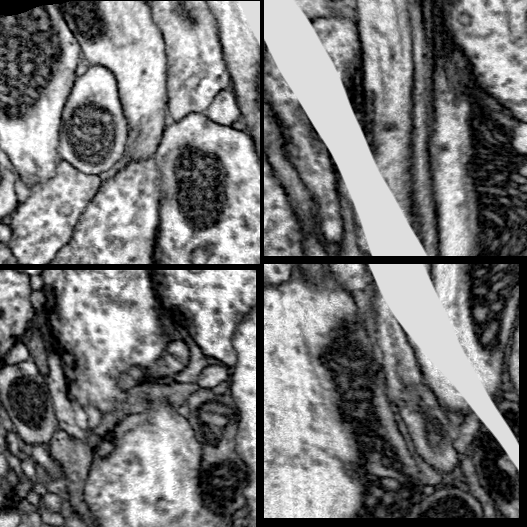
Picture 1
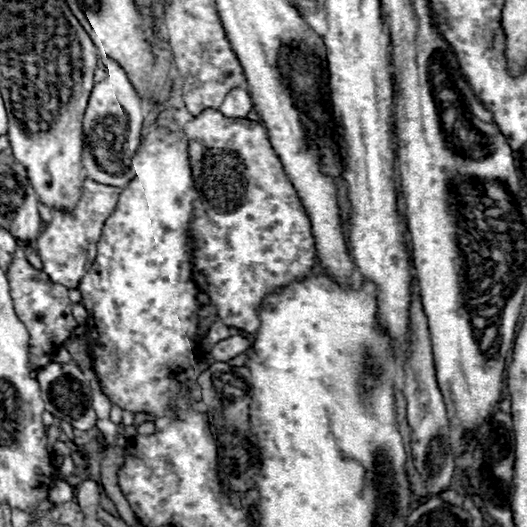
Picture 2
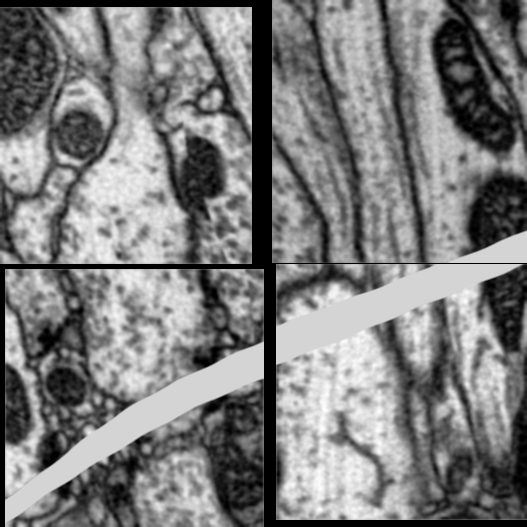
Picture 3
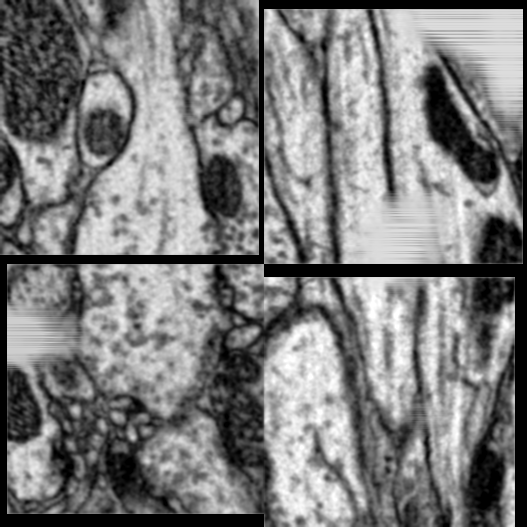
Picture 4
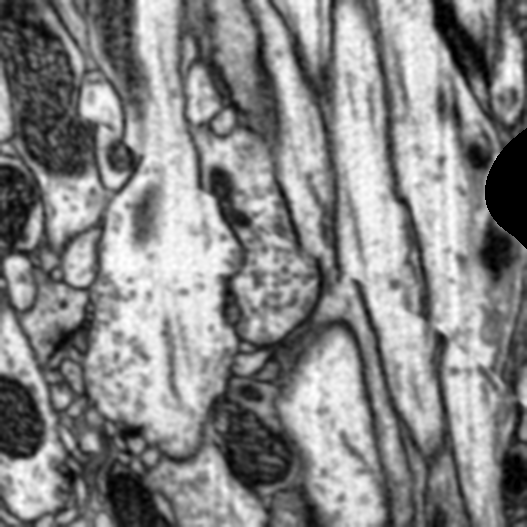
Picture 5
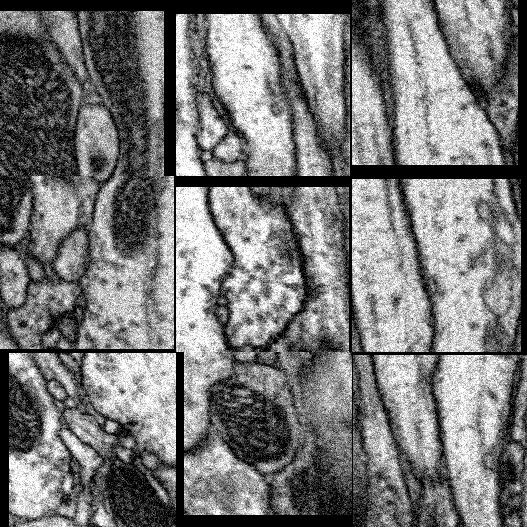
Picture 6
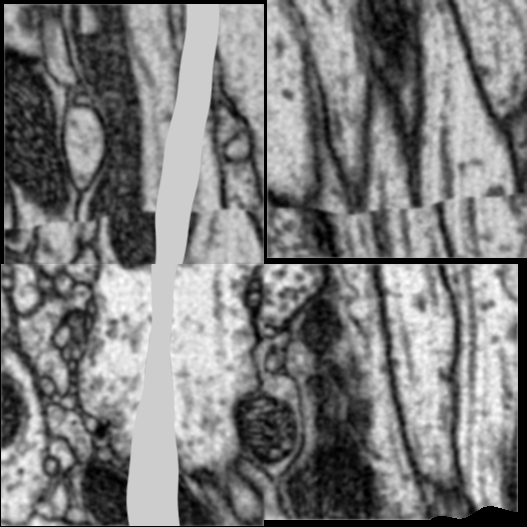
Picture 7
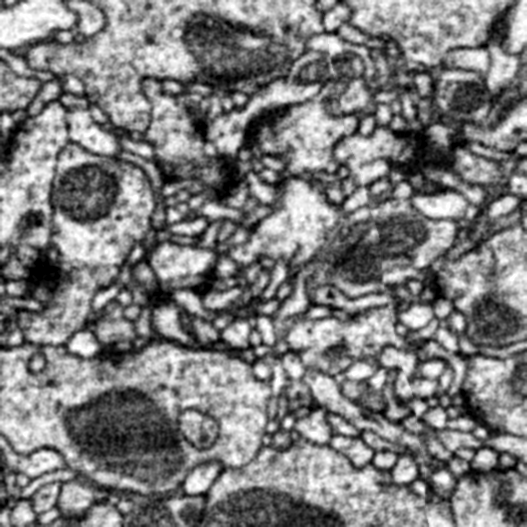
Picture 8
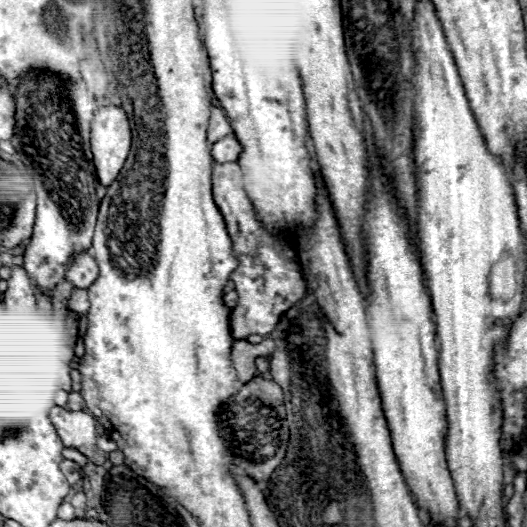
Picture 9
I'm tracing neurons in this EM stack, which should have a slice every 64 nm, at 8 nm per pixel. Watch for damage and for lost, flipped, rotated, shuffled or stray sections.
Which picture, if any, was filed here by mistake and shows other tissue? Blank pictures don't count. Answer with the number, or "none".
8

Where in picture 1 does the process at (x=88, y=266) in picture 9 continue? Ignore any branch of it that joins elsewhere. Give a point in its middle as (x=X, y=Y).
(x=44, y=223)

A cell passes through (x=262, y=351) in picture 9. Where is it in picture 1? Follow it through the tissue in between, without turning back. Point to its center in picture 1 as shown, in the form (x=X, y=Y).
(x=214, y=375)

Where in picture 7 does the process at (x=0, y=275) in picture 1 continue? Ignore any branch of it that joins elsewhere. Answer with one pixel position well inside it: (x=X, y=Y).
(x=37, y=330)

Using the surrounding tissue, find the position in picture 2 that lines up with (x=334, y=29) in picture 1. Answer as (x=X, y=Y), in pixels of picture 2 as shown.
(x=300, y=44)

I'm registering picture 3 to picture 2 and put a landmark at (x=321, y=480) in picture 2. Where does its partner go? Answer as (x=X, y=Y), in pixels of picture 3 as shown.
(x=326, y=476)

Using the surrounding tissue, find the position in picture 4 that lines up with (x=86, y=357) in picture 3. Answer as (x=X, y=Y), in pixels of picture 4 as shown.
(x=87, y=349)

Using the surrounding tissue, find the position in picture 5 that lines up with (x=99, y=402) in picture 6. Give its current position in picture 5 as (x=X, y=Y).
(x=101, y=408)

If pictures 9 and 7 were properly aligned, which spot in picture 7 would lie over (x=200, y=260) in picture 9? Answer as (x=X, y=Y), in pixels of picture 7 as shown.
(x=230, y=263)

